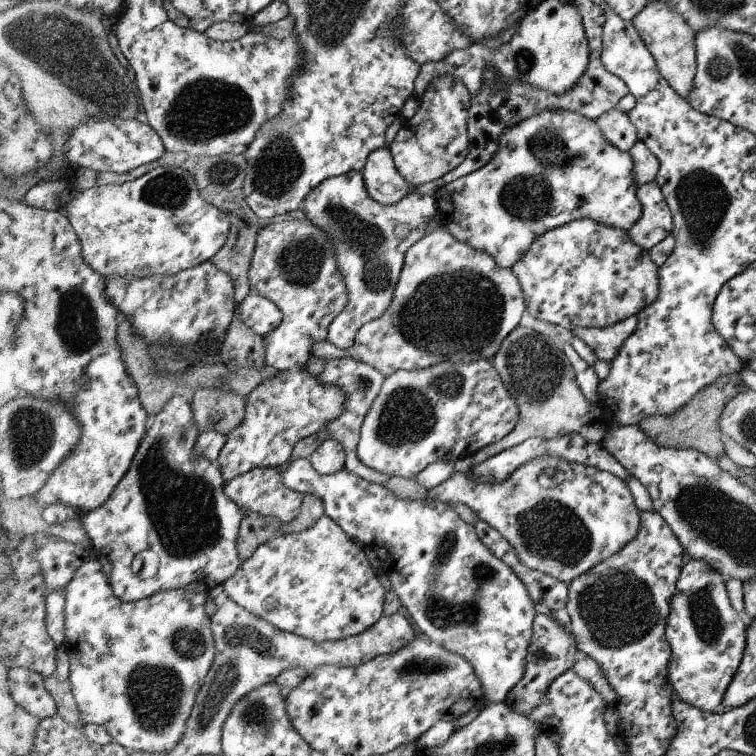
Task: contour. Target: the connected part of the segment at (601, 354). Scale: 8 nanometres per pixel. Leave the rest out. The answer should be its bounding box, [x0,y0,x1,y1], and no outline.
[572,315,636,363]

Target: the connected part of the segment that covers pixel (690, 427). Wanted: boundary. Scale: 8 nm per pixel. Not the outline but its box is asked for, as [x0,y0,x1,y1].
[638,374,748,461]

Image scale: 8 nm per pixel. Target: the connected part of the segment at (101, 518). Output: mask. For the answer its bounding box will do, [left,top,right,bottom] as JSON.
[84,395,244,603]

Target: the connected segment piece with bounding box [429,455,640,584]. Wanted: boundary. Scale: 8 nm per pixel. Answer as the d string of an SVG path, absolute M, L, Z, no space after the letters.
M547 455L546 457L535 457L534 459L526 461L524 465L518 466L517 470L512 472L503 481L481 483L480 481L477 481L473 475L473 468L476 464L473 464L472 456L462 459L454 459L451 460L451 462L453 464L452 474L449 475L449 478L445 482L442 482L442 484L435 489L430 490L430 498L441 501L442 503L450 502L468 506L470 510L478 515L480 520L486 522L491 528L494 528L504 539L507 540L525 566L558 578L558 580L563 581L564 583L570 584L570 582L575 581L577 577L587 573L587 571L591 570L594 566L599 565L600 562L612 557L615 553L619 553L619 551L623 549L624 546L627 546L628 542L631 542L636 537L636 534L639 533L640 510L638 510L633 503L633 497L631 496L628 486L625 484L624 480L620 479L618 476L607 471L600 471L598 467L592 467L584 463L575 463L568 459Z

